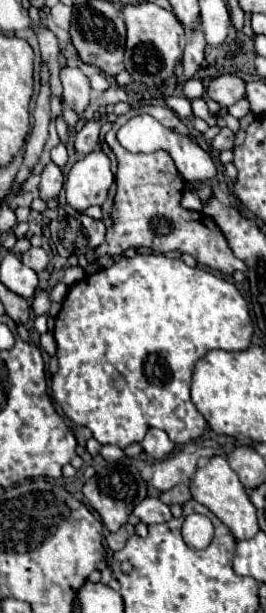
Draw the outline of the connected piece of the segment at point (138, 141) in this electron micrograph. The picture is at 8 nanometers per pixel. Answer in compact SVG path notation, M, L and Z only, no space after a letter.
M138 114L138 116L130 118L118 130L116 138L130 152L142 152L142 154L152 154L152 152L158 152L158 150L168 152L186 182L204 182L204 180L208 180L208 178L212 178L216 174L216 168L212 164L210 154L196 142L194 136L180 134L180 132L172 130L172 128L166 128L166 126L162 126L158 120L154 120L148 114Z

